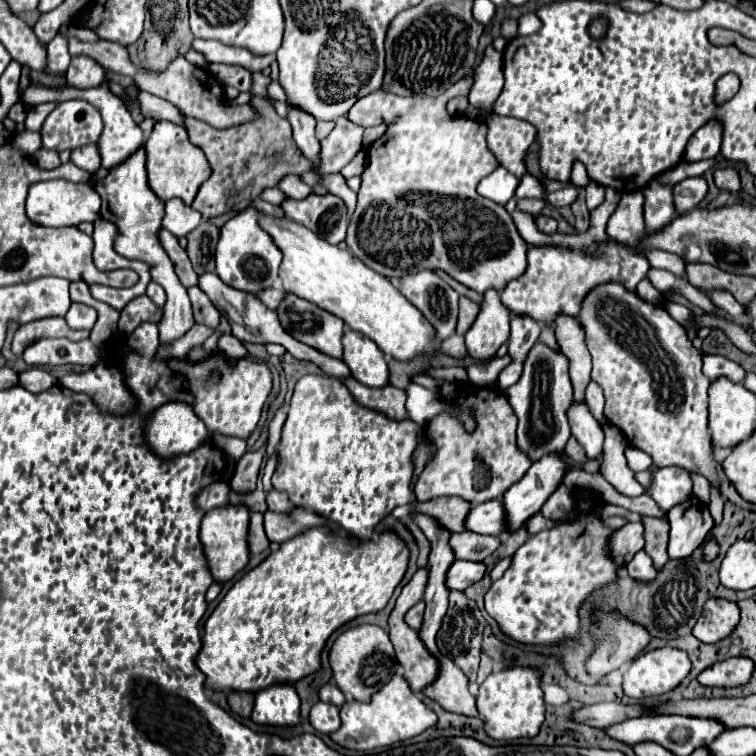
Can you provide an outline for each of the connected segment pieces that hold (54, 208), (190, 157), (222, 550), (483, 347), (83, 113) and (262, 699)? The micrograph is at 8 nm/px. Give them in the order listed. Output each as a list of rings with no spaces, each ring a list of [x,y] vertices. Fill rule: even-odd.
[[[50,180],[34,182],[28,190],[26,214],[32,222],[40,226],[78,226],[80,222],[94,222],[100,218],[100,196],[94,186],[74,184],[68,180]]]
[[[160,120],[154,126],[152,136],[146,140],[146,152],[148,152],[148,160],[146,160],[148,184],[162,202],[166,202],[170,198],[182,198],[186,204],[190,204],[194,200],[200,184],[206,182],[208,176],[212,174],[212,168],[204,156],[204,152],[196,144],[190,142],[184,126]]]
[[[228,504],[224,508],[208,510],[202,518],[200,526],[200,540],[204,544],[204,552],[210,564],[210,572],[216,582],[230,580],[236,572],[240,572],[250,558],[248,550],[248,524],[250,524],[250,510],[246,506]]]
[[[486,290],[480,312],[466,332],[466,348],[472,358],[488,360],[508,340],[510,314],[504,310],[496,290]]]
[[[82,100],[60,102],[42,124],[42,146],[48,150],[72,150],[94,144],[102,132],[98,110]]]
[[[280,682],[256,692],[252,720],[258,724],[290,726],[300,720],[300,698],[294,684]]]

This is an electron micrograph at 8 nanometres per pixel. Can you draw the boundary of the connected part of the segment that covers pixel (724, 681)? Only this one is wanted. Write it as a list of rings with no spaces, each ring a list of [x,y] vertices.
[[[726,658],[714,662],[708,670],[698,674],[698,682],[704,686],[740,686],[746,684],[752,676],[754,664],[750,658]]]

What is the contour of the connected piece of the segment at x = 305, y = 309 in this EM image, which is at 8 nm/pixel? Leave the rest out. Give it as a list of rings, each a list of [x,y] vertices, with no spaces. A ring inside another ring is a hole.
[[[284,294],[276,314],[284,330],[296,340],[328,356],[342,358],[340,338],[344,332],[344,322],[340,322],[340,318],[312,306],[312,302],[304,298],[296,298],[296,294]]]

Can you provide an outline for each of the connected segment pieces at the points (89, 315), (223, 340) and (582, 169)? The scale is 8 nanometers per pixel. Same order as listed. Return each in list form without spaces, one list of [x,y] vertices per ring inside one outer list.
[[[74,302],[64,318],[66,318],[68,326],[74,328],[74,330],[92,330],[94,324],[96,324],[98,314],[92,306],[84,306],[80,302]]]
[[[222,334],[218,338],[218,352],[226,358],[242,358],[246,356],[246,348],[242,346],[242,342],[238,338],[234,338],[232,334]]]
[[[574,162],[570,180],[572,180],[576,186],[586,186],[586,184],[590,182],[590,178],[588,178],[588,174],[586,174],[586,166],[584,166],[582,162]]]

